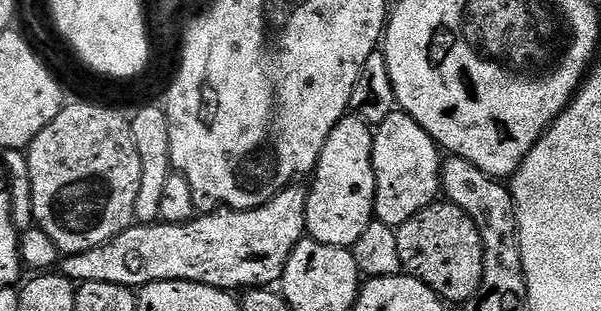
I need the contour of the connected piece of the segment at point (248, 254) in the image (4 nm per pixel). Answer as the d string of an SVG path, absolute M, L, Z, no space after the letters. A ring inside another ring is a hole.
M294 182L258 208L214 210L179 224L134 223L106 244L74 252L60 261L60 275L90 284L111 282L140 290L151 282L199 282L212 288L248 290L278 283L291 250L306 235L308 191Z

